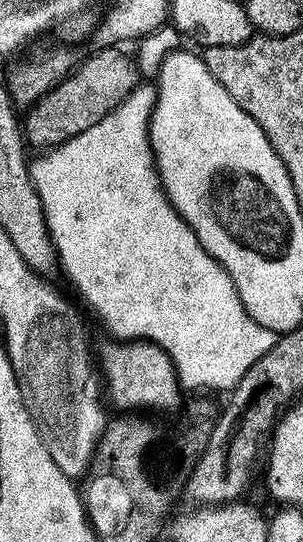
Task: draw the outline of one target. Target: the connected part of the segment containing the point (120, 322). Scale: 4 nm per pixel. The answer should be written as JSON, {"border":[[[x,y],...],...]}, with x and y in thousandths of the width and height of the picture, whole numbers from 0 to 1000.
{"border":[[[449,162],[422,177],[422,181],[396,192],[393,197],[373,199],[373,203],[360,207],[360,210],[347,214],[340,221],[323,221],[320,229],[300,236],[284,236],[284,240],[267,244],[261,249],[241,251],[221,262],[201,264],[195,269],[178,269],[168,275],[158,275],[152,280],[132,282],[132,292],[122,293],[119,299],[112,293],[112,297],[106,297],[96,306],[102,315],[102,338],[112,339],[112,343],[122,347],[122,362],[135,362],[142,397],[149,399],[155,419],[168,430],[168,446],[182,454],[191,489],[201,493],[201,498],[208,491],[211,502],[221,504],[228,511],[234,511],[238,524],[248,526],[254,533],[261,533],[264,546],[274,548],[277,554],[287,555],[290,561],[300,563],[320,577],[327,577],[330,590],[340,592],[343,598],[353,600],[373,614],[380,614],[370,618],[380,618],[389,625],[399,627],[482,627],[488,631],[512,633],[515,638],[528,638],[528,642],[538,644],[545,651],[564,657],[564,668],[578,673],[578,688],[591,692],[594,714],[617,718],[620,712],[624,718],[644,720],[653,716],[653,712],[686,712],[686,716],[696,720],[739,720],[739,723],[749,723],[789,707],[795,694],[809,694],[809,686],[822,686],[822,679],[835,672],[848,672],[848,664],[861,664],[861,657],[875,657],[875,649],[888,649],[888,642],[901,642],[901,635],[908,633],[914,618],[908,618],[904,613],[898,613],[898,609],[888,605],[875,605],[861,598],[848,598],[848,590],[835,590],[835,583],[822,583],[822,576],[795,561],[795,546],[782,539],[782,531],[769,524],[769,517],[759,513],[759,509],[752,509],[746,494],[739,494],[739,491],[733,491],[733,487],[726,487],[726,483],[703,472],[690,472],[690,465],[677,465],[677,458],[650,443],[650,435],[624,421],[617,408],[581,391],[578,382],[564,378],[564,371],[551,367],[551,358],[538,351],[538,338],[525,332],[525,315],[512,310],[512,286],[498,282],[492,227],[498,223],[502,201],[502,183],[495,179],[485,183],[482,177],[469,173],[469,164]]]}

